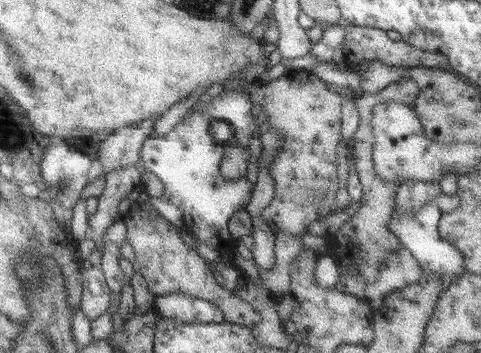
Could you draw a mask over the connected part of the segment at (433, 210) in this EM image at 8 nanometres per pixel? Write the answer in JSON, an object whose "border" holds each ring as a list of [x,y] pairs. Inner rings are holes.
{"border":[[[440,193],[436,198],[417,208],[414,212],[401,212],[391,215],[388,230],[398,239],[398,242],[409,250],[416,259],[418,266],[434,277],[452,276],[458,278],[465,271],[462,253],[449,242],[439,238],[437,223],[443,214],[450,212],[457,204],[459,198],[456,194],[446,196]]]}

